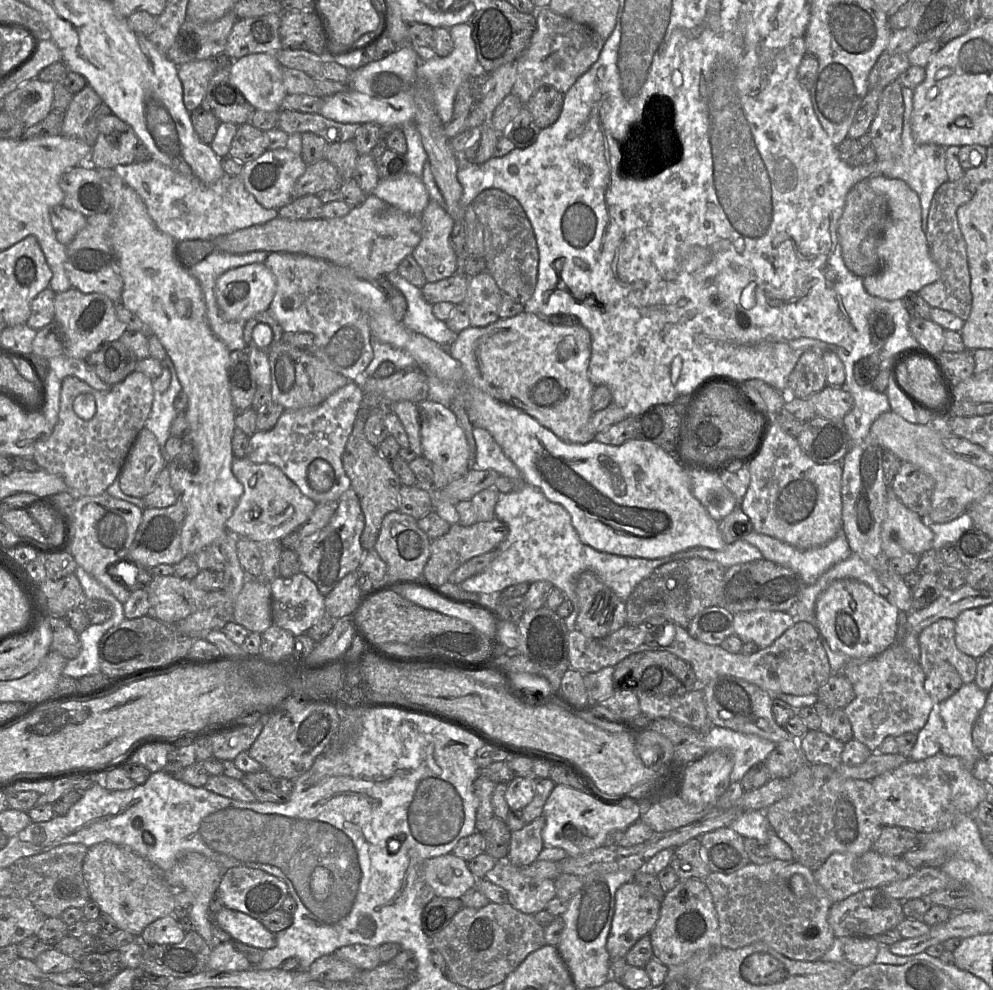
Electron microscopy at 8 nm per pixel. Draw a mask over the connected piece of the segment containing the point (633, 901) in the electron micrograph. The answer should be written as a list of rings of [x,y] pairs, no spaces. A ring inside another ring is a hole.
[[[634,880],[621,885],[616,892],[615,912],[606,948],[613,960],[625,958],[635,943],[651,932],[660,915],[661,901]]]

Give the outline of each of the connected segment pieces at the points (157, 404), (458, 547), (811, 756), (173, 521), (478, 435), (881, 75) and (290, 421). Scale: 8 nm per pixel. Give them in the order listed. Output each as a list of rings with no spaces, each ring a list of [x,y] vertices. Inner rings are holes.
[[[167,357],[161,362],[171,372],[171,383],[164,392],[154,391],[152,409],[144,427],[154,433],[163,454],[163,447],[171,436],[171,423],[178,413],[174,407],[174,400],[178,393],[182,391],[182,387],[174,364]]]
[[[498,518],[476,522],[470,526],[451,525],[449,531],[431,543],[430,558],[424,568],[424,582],[440,587],[449,582],[451,574],[469,559],[497,548],[508,535],[508,526]]]
[[[808,730],[798,740],[806,762],[836,767],[841,764],[844,744],[821,730]]]
[[[179,499],[174,505],[166,508],[143,509],[142,521],[138,527],[126,561],[135,565],[142,565],[149,569],[160,564],[174,566],[179,563],[185,557],[180,543],[181,530],[185,517],[186,509]]]
[[[474,427],[475,455],[473,468],[478,470],[494,470],[501,476],[523,481],[517,466],[504,454],[491,434],[483,429]]]
[[[883,52],[870,71],[868,77],[869,90],[884,89],[892,81],[899,79],[900,75],[910,66],[907,54]]]
[[[350,381],[316,407],[285,410],[272,430],[257,431],[250,436],[246,457],[256,464],[267,463],[278,467],[317,504],[339,501],[351,488],[351,481],[343,467],[343,453],[363,395],[360,385]]]

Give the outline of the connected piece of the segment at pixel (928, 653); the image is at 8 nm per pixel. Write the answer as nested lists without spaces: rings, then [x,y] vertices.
[[[942,618],[926,627],[919,634],[920,666],[925,674],[939,662],[953,665],[963,684],[973,682],[976,676],[977,659],[961,652],[955,642],[955,620]]]

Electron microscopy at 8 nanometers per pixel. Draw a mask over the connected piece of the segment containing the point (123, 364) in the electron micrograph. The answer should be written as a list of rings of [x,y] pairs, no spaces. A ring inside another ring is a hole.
[[[115,340],[90,353],[85,362],[103,382],[113,386],[135,371],[138,358],[119,340]]]

